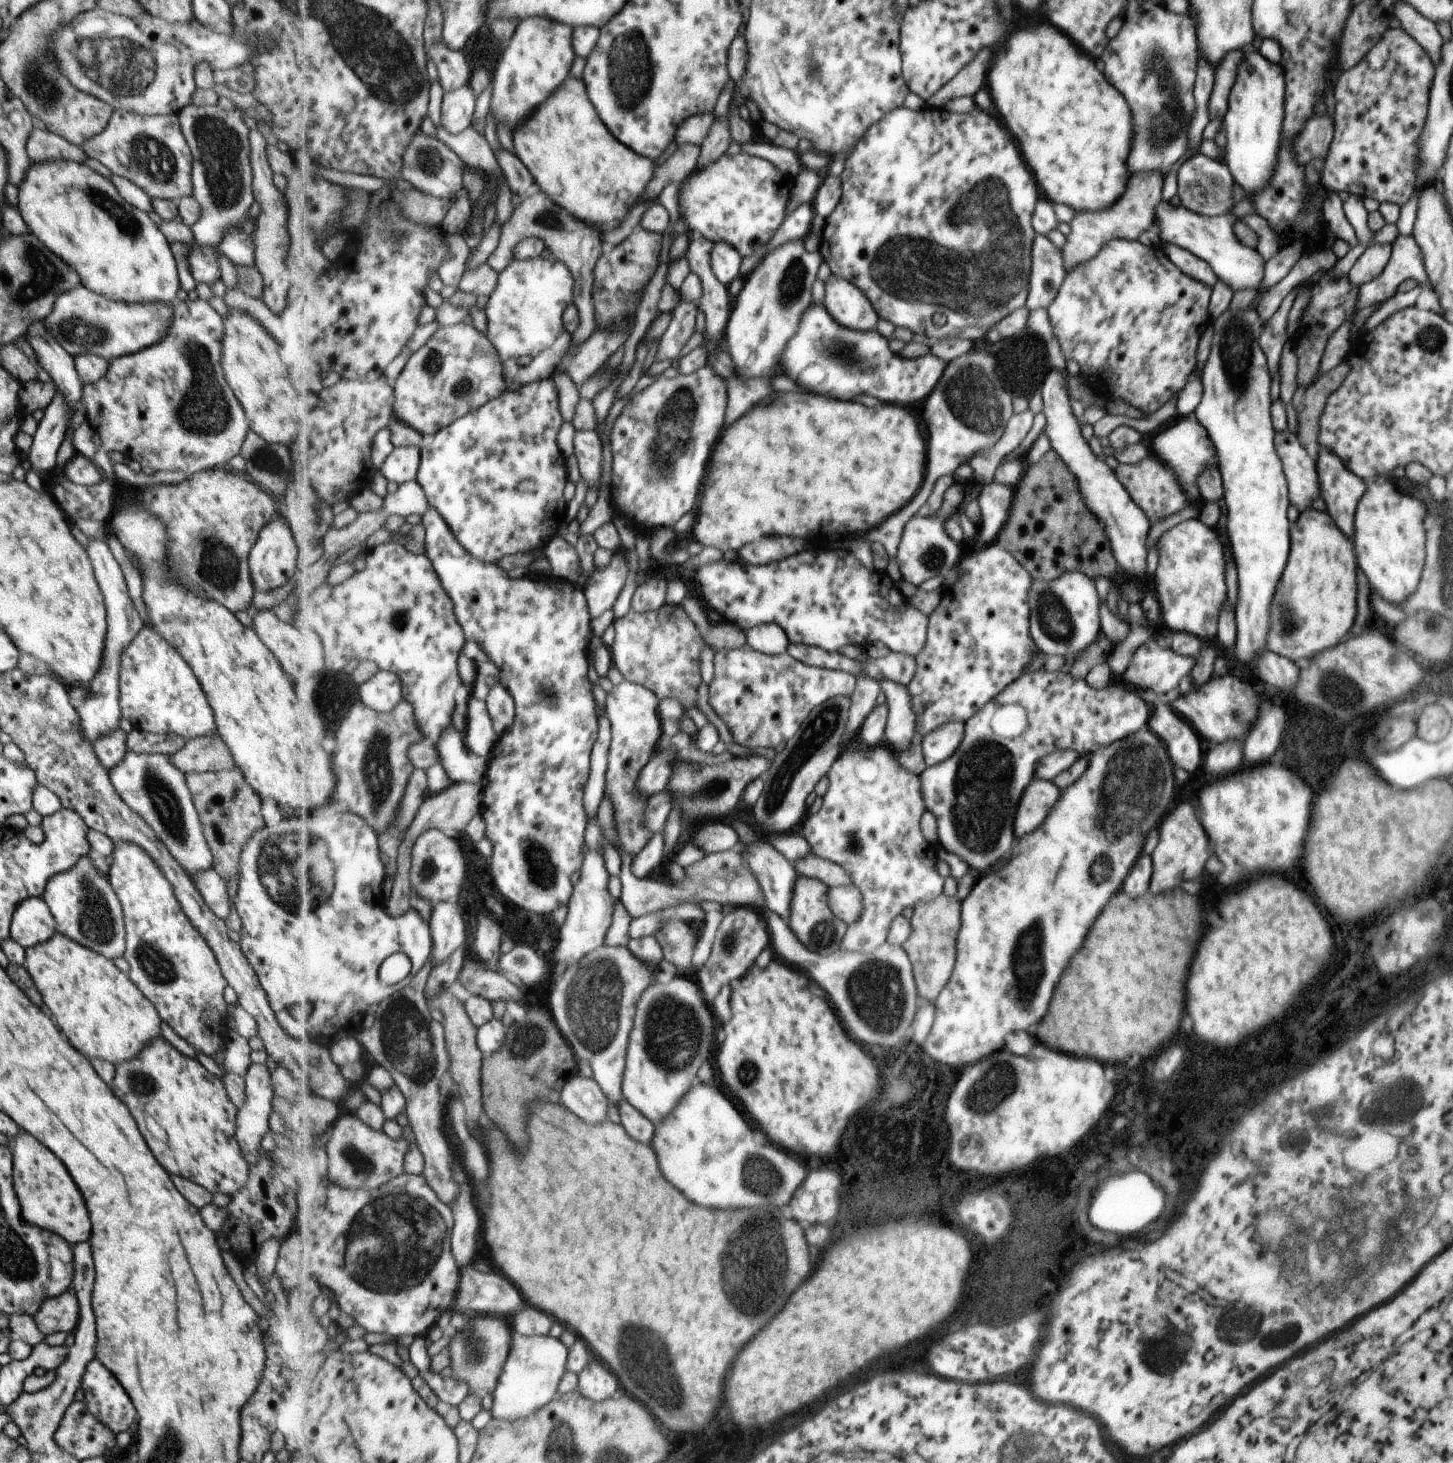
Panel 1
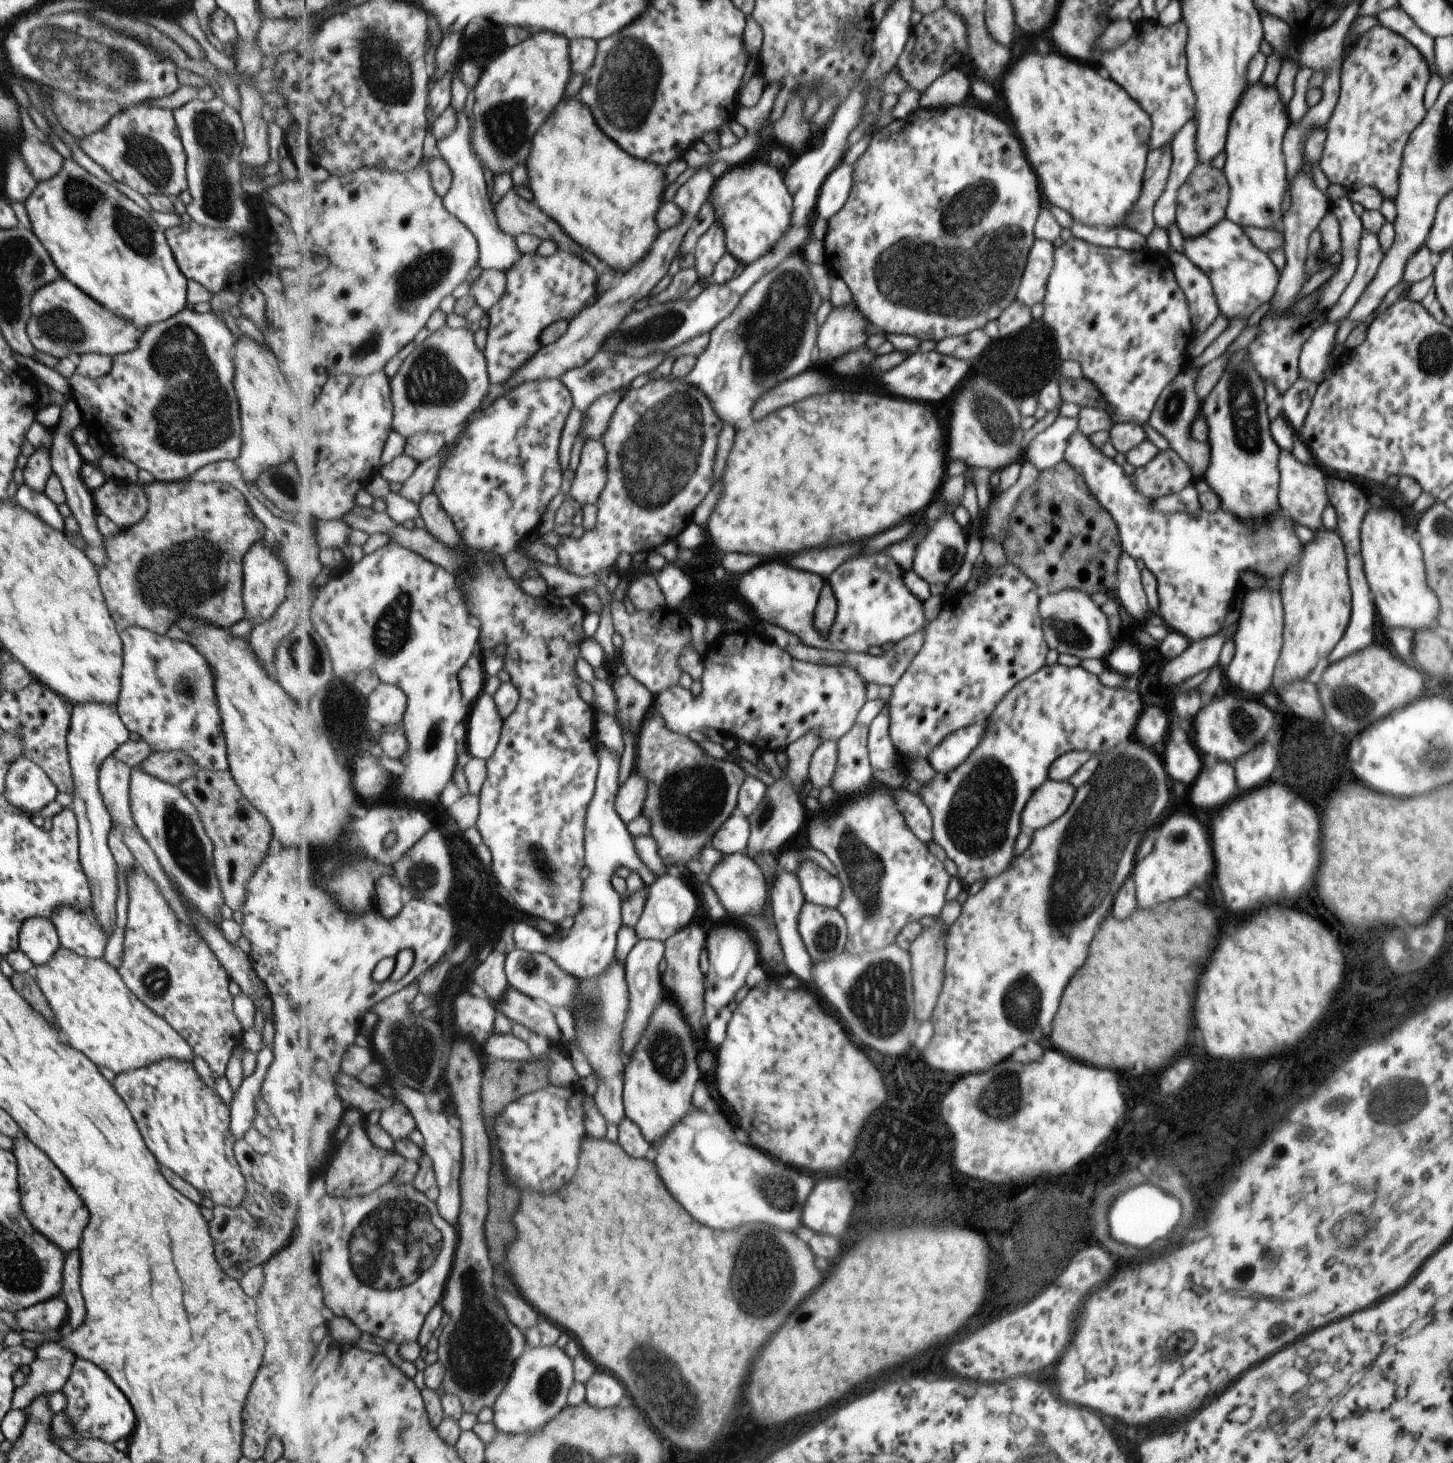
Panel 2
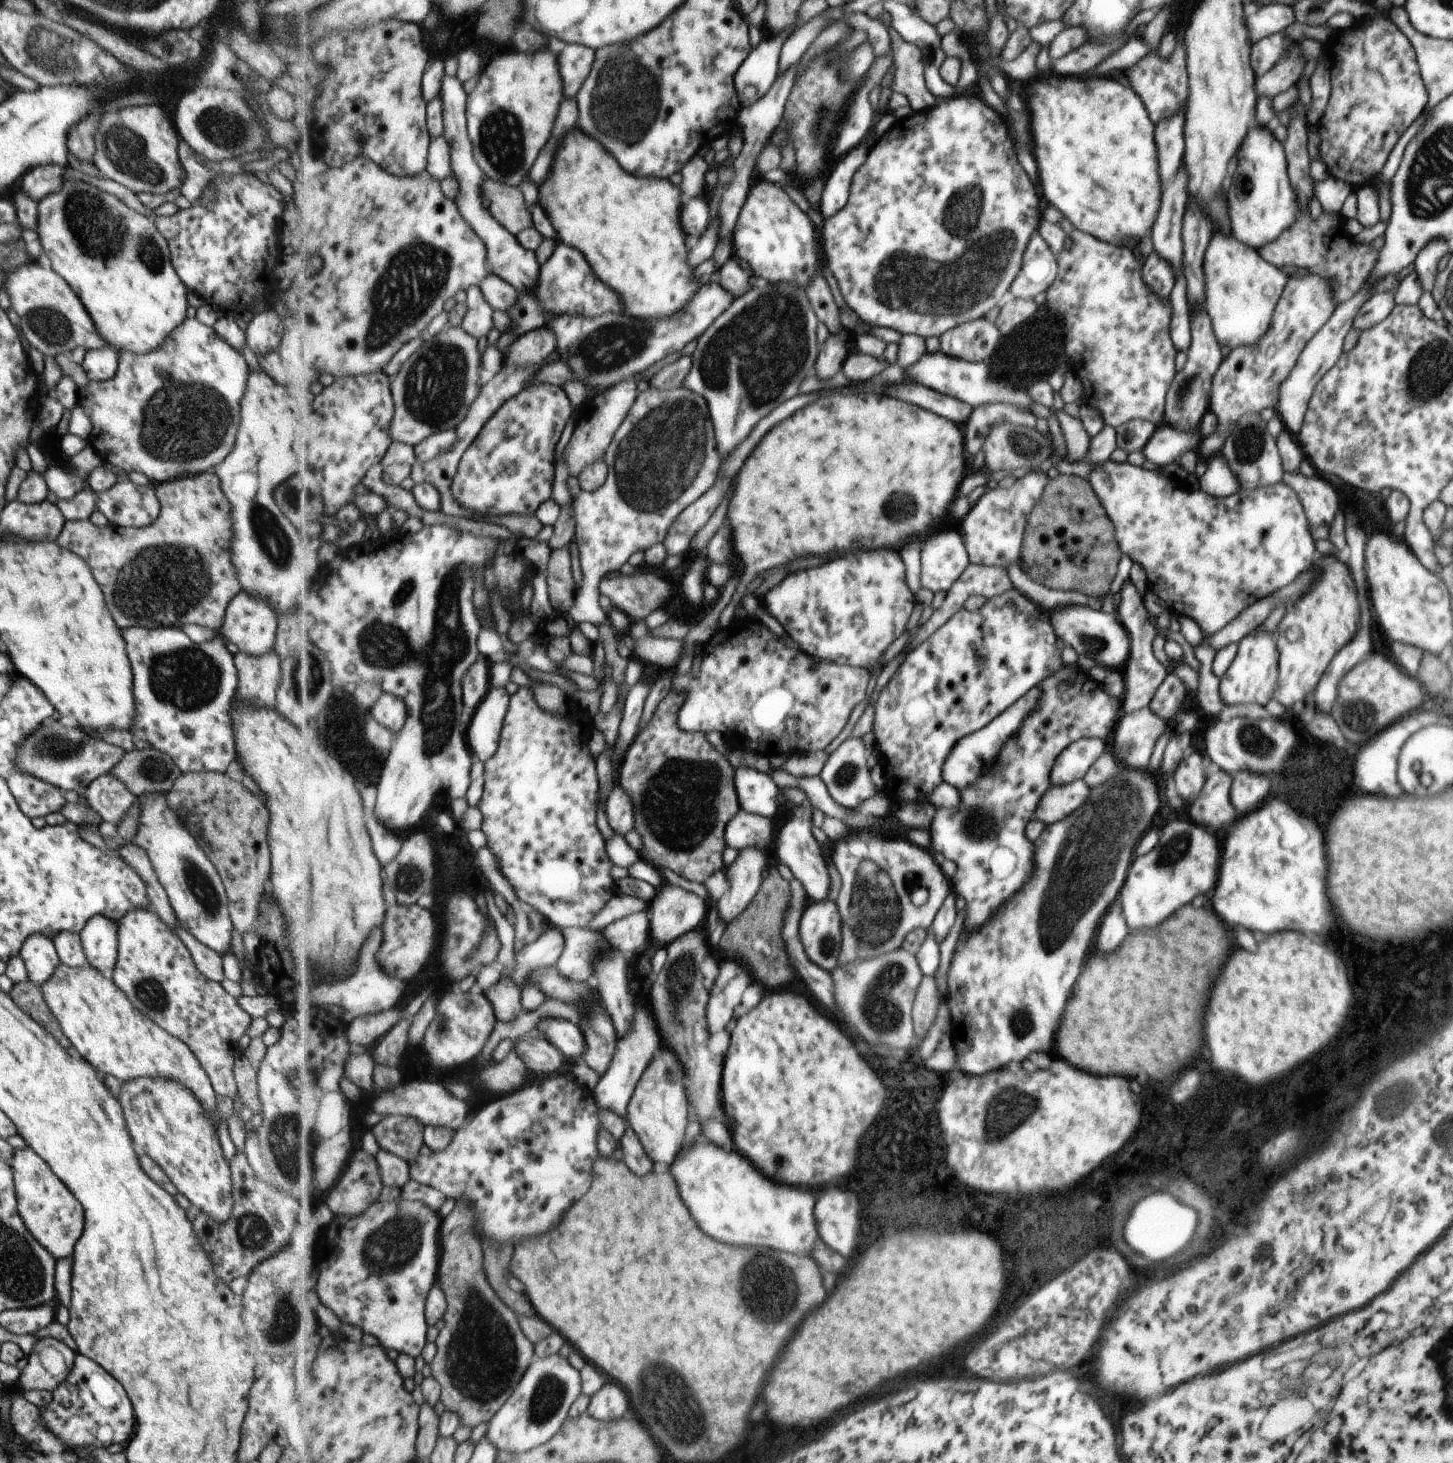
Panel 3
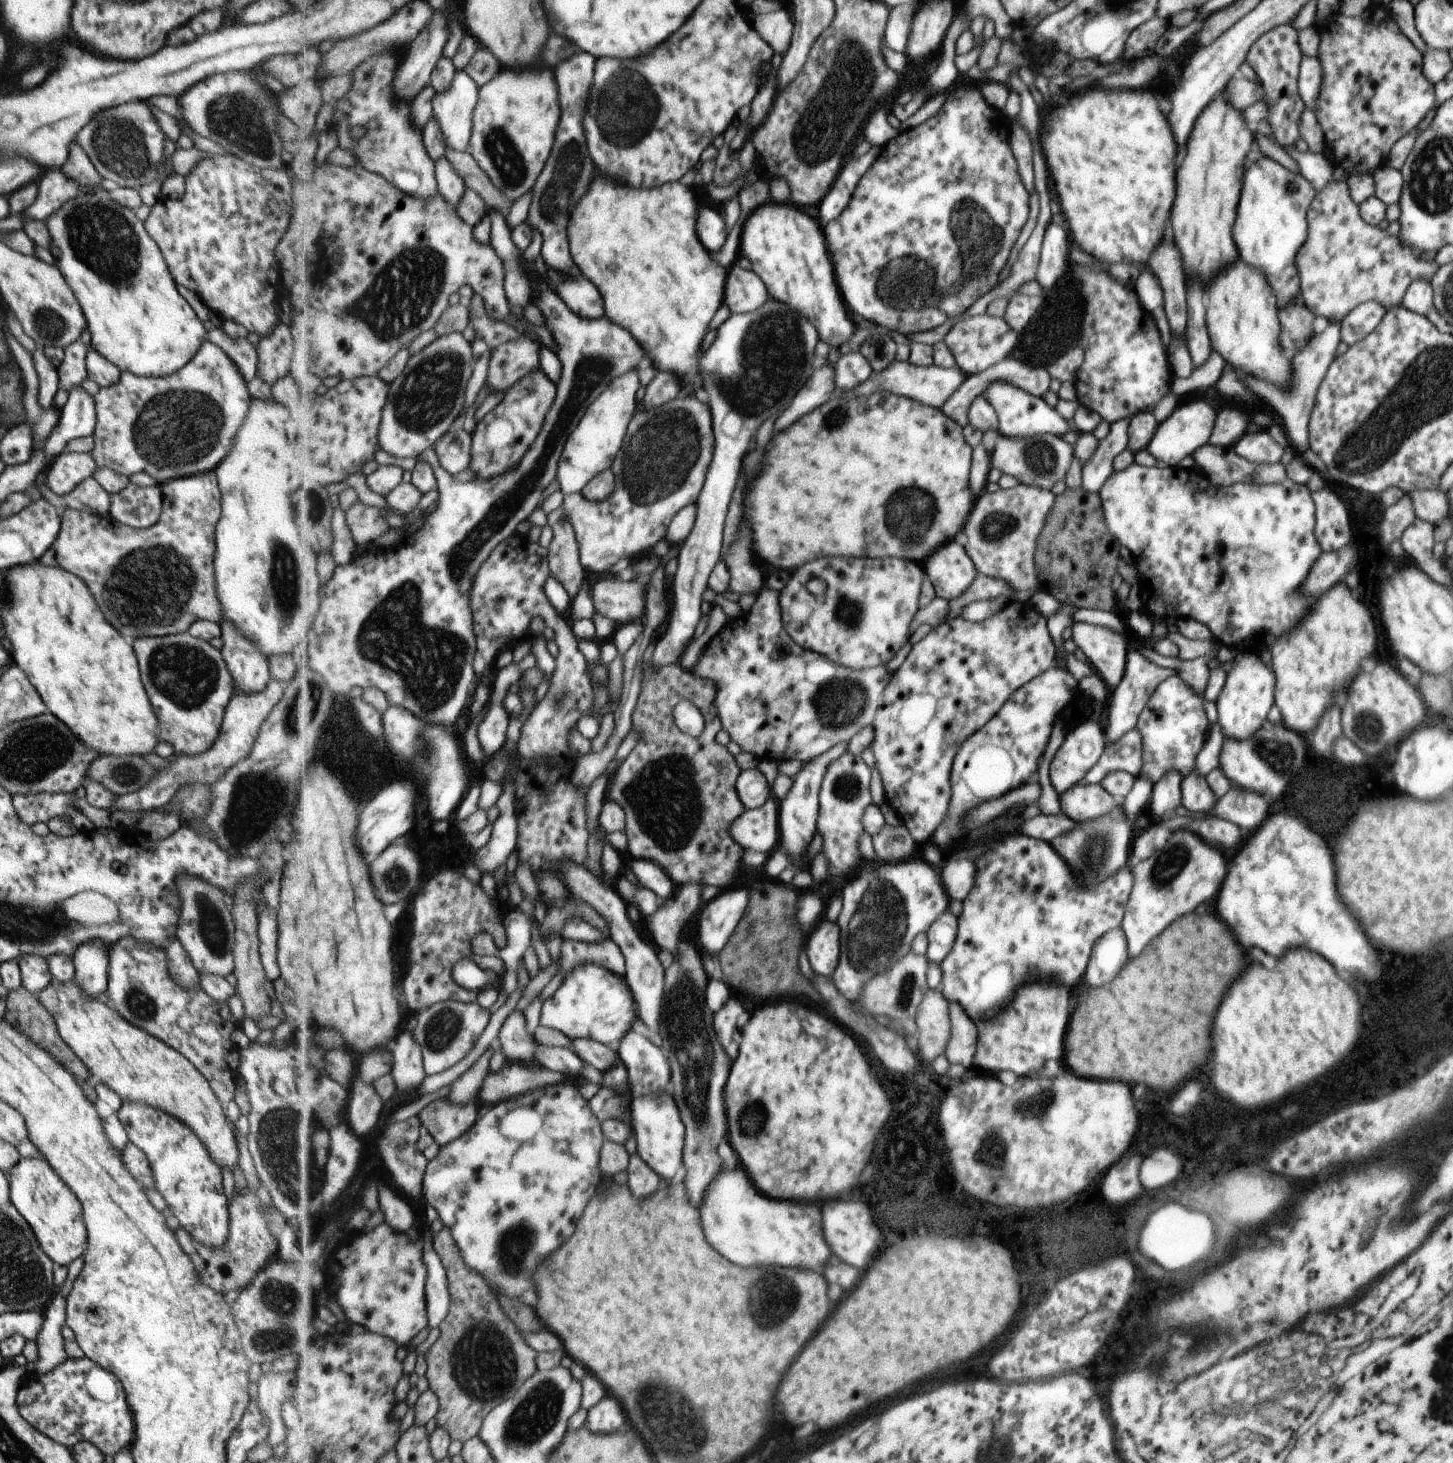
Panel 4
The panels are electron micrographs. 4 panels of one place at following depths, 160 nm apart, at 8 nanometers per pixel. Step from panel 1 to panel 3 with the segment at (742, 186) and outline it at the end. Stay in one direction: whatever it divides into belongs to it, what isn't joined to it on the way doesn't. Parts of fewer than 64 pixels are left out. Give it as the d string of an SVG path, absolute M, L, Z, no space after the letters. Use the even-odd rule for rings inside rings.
M760 176L749 189L747 201L741 209L734 230L732 252L738 259L746 260L753 276L761 276L772 283L792 282L806 290L815 273L821 271L819 255L822 254L822 246L821 242L817 242L817 231L809 216L795 205L781 185Z

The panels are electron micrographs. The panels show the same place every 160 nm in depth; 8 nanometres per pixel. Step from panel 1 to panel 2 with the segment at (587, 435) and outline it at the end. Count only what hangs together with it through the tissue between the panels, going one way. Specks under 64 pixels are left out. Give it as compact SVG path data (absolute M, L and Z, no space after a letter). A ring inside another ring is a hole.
M588 440L569 493L581 508L595 507L608 483L608 460L604 441Z

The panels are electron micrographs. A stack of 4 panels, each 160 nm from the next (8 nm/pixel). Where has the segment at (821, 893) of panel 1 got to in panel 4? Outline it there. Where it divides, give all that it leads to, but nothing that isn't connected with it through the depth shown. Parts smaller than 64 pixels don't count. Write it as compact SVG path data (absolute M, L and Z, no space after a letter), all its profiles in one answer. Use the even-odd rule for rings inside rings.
M824 917L812 930L806 951L817 975L831 977L839 964L842 947L842 930L837 921Z

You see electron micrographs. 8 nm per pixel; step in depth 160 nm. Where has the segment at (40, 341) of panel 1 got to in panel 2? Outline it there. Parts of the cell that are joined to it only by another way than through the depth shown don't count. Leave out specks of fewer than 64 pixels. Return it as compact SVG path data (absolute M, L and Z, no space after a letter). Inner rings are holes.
M69 388L68 396L65 396L65 402L63 406L60 406L60 415L58 422L55 424L55 431L53 432L52 441L49 446L50 454L50 467L52 472L57 476L59 482L62 486L66 505L70 508L72 512L72 517L77 521L78 532L82 541L84 542L83 552L87 555L87 558L97 567L101 567L107 560L102 535L97 531L95 527L95 517L96 512L94 508L94 503L92 502L92 493L88 488L82 483L79 476L79 469L82 463L80 454L76 449L74 442L71 438L72 430L79 424L80 415L79 407L72 398L72 392Z

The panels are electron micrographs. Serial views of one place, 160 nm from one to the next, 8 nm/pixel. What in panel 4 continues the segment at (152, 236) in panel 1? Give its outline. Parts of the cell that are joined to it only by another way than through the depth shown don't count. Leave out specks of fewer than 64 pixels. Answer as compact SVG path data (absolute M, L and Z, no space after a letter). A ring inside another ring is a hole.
M104 192L67 199L45 220L48 250L81 307L90 345L119 370L137 376L167 376L181 368L197 352L206 331L189 304L177 293L175 281L158 244L147 234L132 210L117 204Z

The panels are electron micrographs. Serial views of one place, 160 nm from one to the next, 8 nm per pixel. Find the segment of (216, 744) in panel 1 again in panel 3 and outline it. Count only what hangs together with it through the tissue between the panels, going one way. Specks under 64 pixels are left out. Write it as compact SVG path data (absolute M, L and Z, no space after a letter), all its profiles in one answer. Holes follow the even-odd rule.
M153 747L131 749L110 770L135 798L152 792L167 793L183 773L165 754Z

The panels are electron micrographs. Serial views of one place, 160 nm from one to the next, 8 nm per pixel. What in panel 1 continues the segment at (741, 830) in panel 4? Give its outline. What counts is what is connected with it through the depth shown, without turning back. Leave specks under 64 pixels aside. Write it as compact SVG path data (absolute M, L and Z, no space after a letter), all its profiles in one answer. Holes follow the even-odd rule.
M709 820L693 834L692 842L704 853L720 853L739 847L739 836L735 828L725 821Z

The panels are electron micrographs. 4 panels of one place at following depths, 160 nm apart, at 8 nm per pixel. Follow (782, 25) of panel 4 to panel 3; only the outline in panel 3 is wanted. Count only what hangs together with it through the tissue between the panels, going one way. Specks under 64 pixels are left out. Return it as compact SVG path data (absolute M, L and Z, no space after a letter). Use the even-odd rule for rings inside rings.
M823 13L814 16L808 26L795 30L789 38L786 38L780 56L780 76L785 75L795 65L800 64L811 45L821 36L821 32L828 27L824 22L825 18L826 16Z

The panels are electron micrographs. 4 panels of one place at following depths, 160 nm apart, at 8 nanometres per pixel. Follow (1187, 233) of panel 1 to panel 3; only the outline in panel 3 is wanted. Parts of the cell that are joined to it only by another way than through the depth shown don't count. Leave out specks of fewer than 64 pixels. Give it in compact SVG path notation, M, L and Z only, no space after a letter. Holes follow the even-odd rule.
M1217 230L1206 242L1202 259L1202 273L1204 280L1204 311L1209 315L1214 337L1220 346L1228 346L1236 349L1243 345L1253 344L1257 339L1261 339L1269 327L1273 318L1274 308L1285 290L1287 277L1277 267L1270 262L1263 260L1261 254L1257 256L1254 248L1241 244L1235 236L1226 235Z

